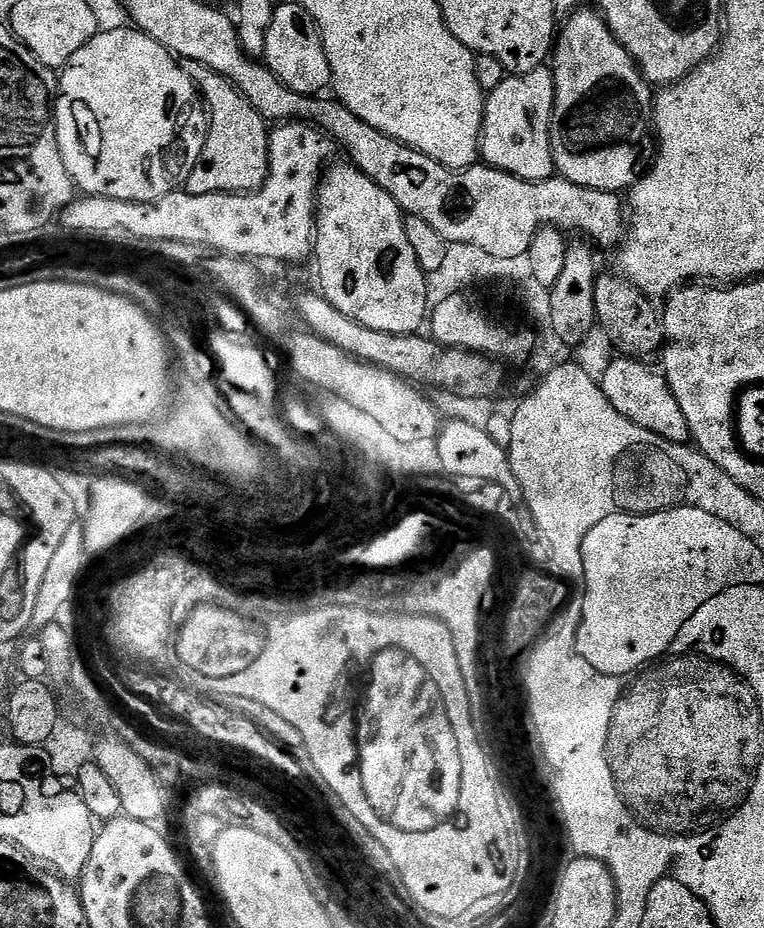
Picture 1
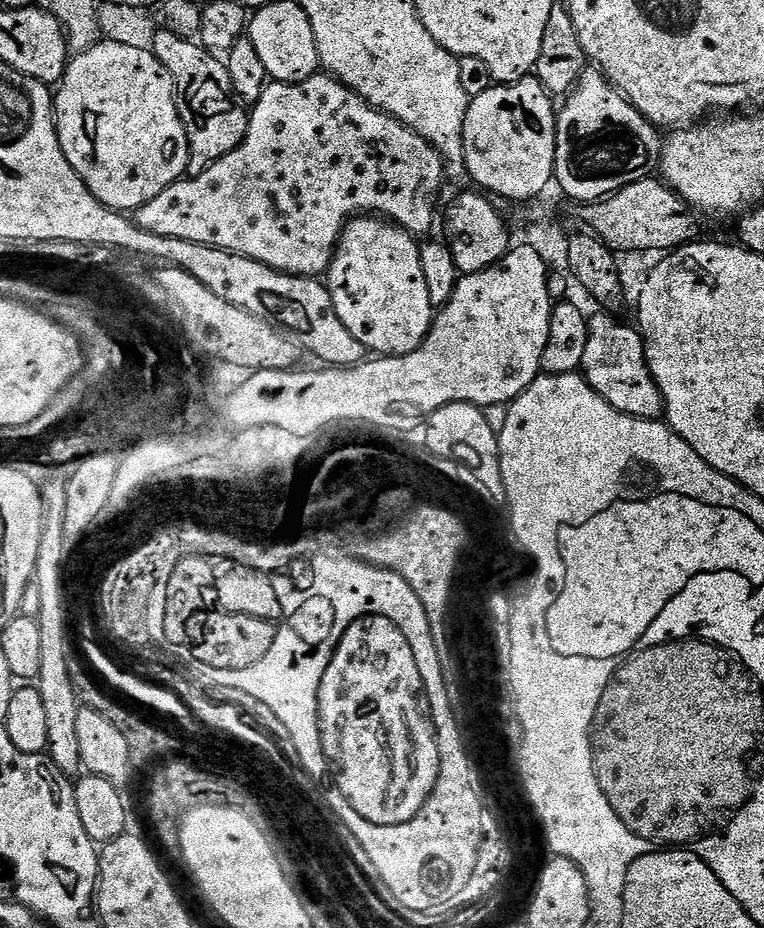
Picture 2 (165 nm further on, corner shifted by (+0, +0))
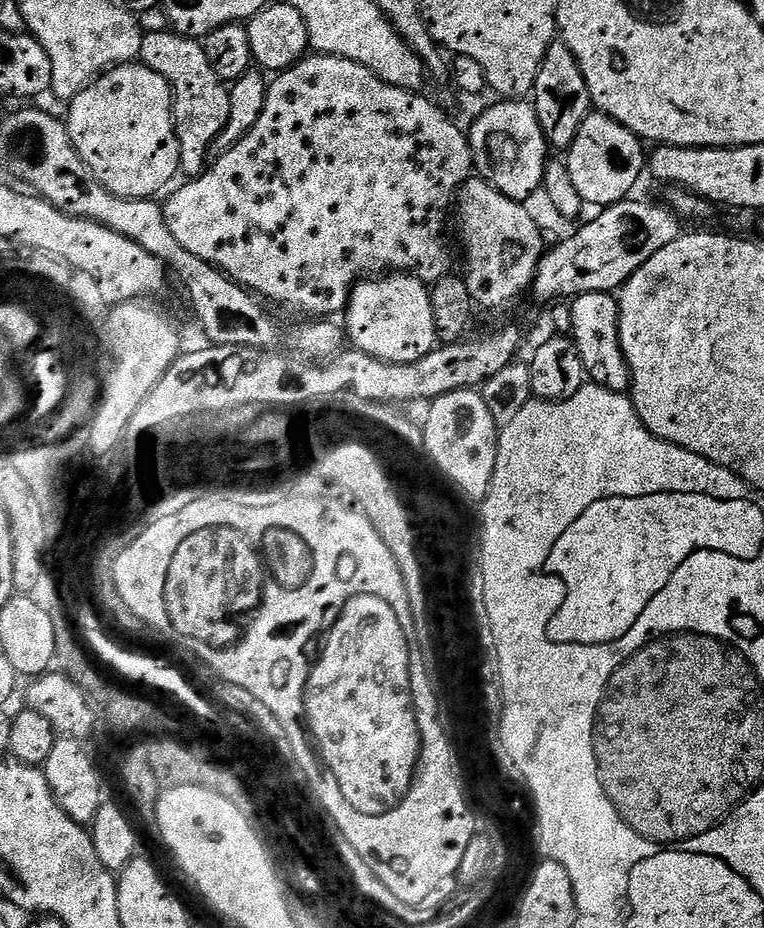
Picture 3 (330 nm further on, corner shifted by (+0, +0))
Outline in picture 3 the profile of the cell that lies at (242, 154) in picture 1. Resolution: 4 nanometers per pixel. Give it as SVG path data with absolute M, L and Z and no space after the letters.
M144 32L139 63L162 74L172 87L172 119L180 143L180 172L188 178L199 176L206 167L211 144L230 118L229 89L220 81L218 74L210 70L203 43L178 32Z

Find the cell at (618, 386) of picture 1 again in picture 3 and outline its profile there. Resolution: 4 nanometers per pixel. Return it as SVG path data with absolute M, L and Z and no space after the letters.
M611 292L582 294L571 301L573 328L570 339L582 358L584 375L591 383L606 390L627 393L632 386L632 375L622 354L620 341L620 305Z

